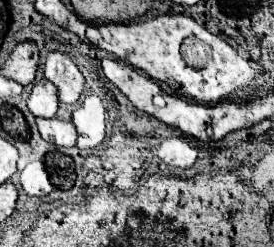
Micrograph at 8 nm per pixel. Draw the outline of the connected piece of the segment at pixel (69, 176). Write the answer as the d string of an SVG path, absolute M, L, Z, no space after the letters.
M59 148L51 150L45 158L33 160L33 162L43 162L45 164L45 170L49 174L49 180L51 180L53 188L69 190L75 184L75 164Z

